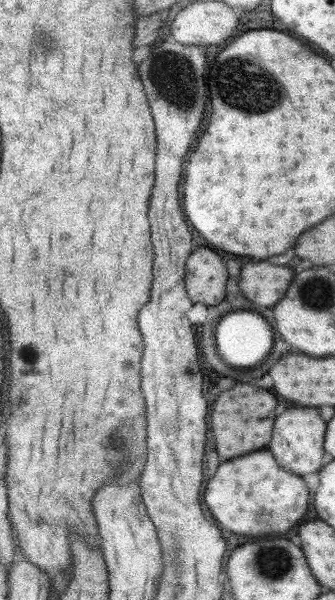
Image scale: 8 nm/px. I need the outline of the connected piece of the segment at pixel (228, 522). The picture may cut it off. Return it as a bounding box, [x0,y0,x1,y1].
[203,449,309,535]

